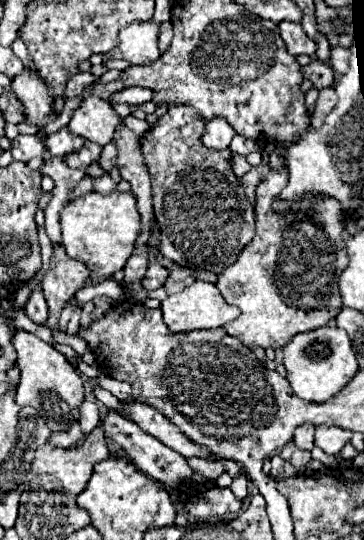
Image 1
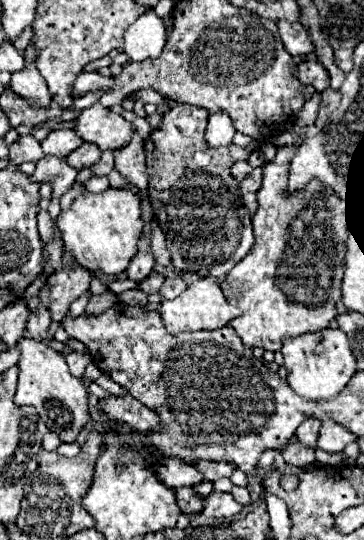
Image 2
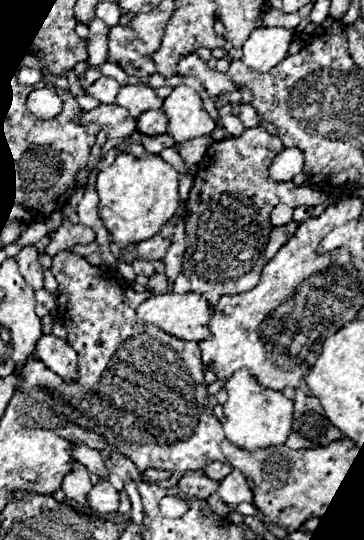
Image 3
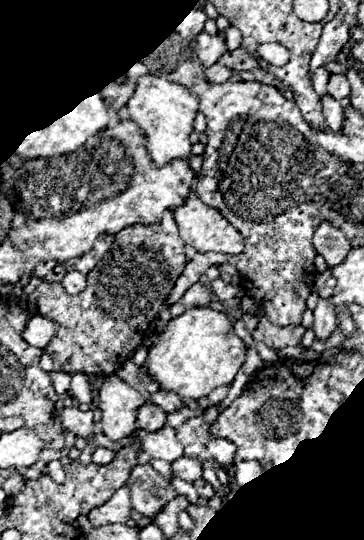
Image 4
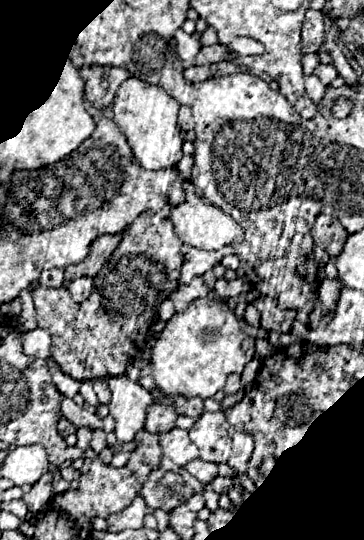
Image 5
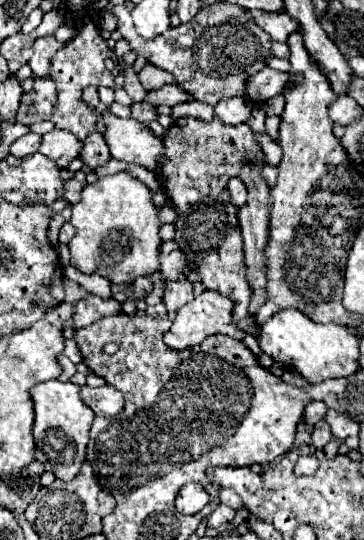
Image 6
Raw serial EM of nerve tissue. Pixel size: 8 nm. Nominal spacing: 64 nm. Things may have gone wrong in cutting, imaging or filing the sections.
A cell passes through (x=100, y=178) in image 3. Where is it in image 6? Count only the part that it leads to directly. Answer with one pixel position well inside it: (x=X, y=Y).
(x=118, y=226)

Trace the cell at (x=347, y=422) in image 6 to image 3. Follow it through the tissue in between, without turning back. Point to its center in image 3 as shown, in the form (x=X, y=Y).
(x=234, y=490)

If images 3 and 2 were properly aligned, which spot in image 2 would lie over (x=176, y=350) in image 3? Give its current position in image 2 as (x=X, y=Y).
(x=216, y=342)

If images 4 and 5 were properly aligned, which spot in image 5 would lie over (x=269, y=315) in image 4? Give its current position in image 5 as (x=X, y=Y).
(x=273, y=308)

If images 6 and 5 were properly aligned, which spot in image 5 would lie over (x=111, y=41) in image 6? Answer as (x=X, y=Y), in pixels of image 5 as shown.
(x=66, y=480)

